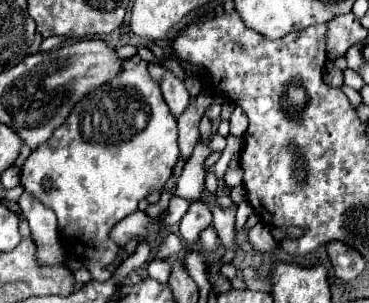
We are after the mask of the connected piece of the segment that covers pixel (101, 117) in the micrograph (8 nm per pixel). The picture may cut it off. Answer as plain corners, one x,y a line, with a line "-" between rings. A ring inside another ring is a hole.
130,56
122,60
122,70
114,78
112,86
104,86
92,94
88,94
84,100
80,100
66,122
58,126
50,138
50,142
42,144
40,148
32,150
22,166
22,186
32,192
36,198
40,198
44,204
48,204
58,218
58,226
62,230
62,242
66,248
82,246
86,250
68,250
70,254
86,258
88,270
94,280
108,280
112,274
104,268
110,262
114,262
120,254
120,248
110,240
110,230
126,216
138,210
138,202
144,200
148,194
158,192
164,188
166,180
172,176
172,168
178,160
178,130
176,130
176,118
164,104
160,86
150,78
146,70
146,62
140,56
-
126,88
134,92
136,102
134,108
138,108
138,102
144,102
148,106
148,120
142,130
134,128
134,112
126,110

